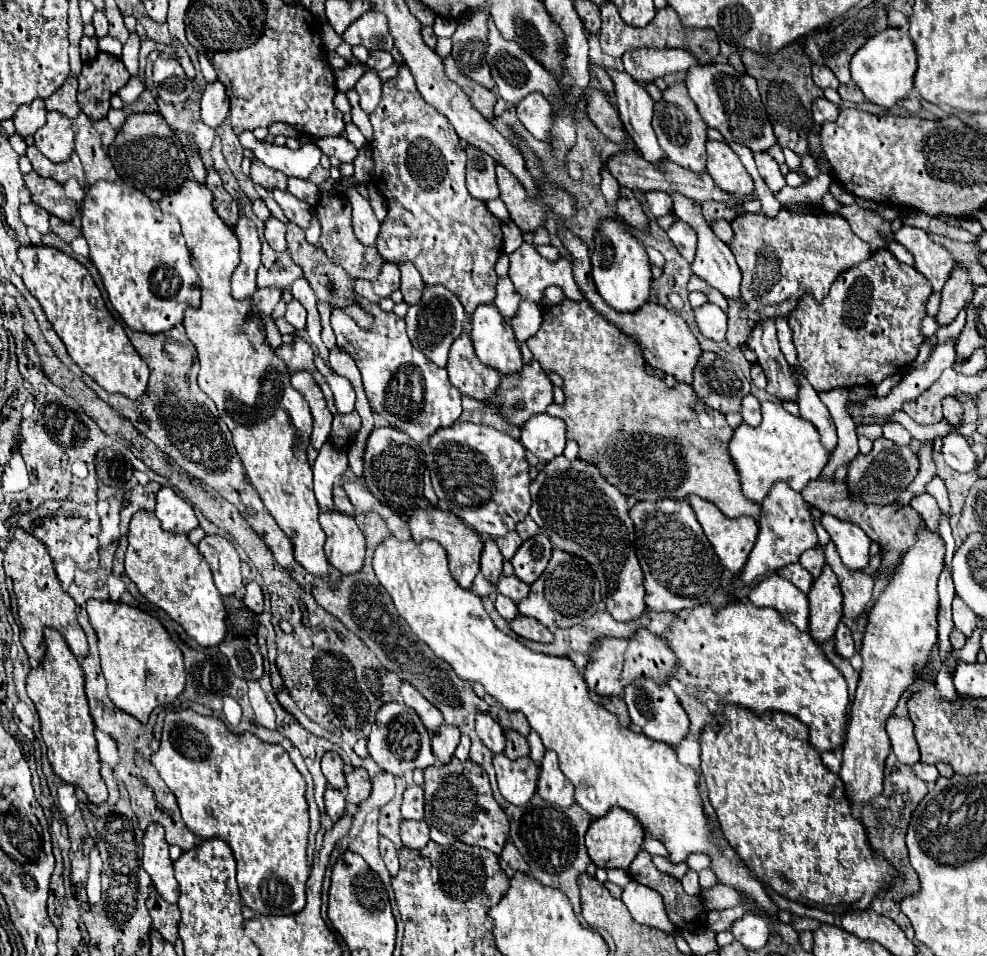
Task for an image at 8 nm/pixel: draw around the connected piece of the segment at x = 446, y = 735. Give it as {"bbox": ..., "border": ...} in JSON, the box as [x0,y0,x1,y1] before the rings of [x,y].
{"bbox":[432,725,460,763],"border":[[[440,725],[438,733],[432,735],[432,751],[436,755],[438,761],[448,763],[450,757],[454,755],[454,749],[460,741],[460,729],[456,729],[456,725]]]}

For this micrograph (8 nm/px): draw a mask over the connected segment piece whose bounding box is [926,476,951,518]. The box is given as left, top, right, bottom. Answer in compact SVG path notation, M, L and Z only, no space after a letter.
M936 476L926 485L926 492L932 495L938 503L942 514L950 517L950 500L948 496L948 489L944 481Z

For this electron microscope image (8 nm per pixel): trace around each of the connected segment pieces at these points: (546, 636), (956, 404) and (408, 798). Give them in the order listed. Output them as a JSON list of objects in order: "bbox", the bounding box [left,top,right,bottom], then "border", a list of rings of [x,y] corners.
[{"bbox":[510,615,554,643],"border":[[[518,615],[514,617],[510,623],[510,629],[524,637],[524,639],[530,639],[530,641],[540,641],[540,643],[552,643],[554,635],[548,631],[548,627],[544,627],[542,623],[538,623],[536,619],[532,617],[524,617],[524,615]]]},{"bbox":[942,397,962,425],"border":[[[944,397],[942,401],[942,411],[944,411],[944,419],[950,425],[960,425],[962,423],[962,405],[956,397]]]},{"bbox":[402,785,424,820],"border":[[[410,785],[410,787],[404,791],[402,817],[404,817],[404,819],[423,820],[424,805],[424,789],[418,787],[418,785]]]}]

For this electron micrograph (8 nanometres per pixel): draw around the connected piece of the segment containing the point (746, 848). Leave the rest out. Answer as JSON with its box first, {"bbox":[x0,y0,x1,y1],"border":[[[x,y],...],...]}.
{"bbox":[700,705,894,913],"border":[[[724,705],[722,713],[714,713],[712,721],[706,723],[700,737],[708,799],[730,847],[776,893],[830,913],[860,911],[870,907],[872,897],[892,881],[894,869],[872,851],[864,827],[852,817],[840,777],[826,769],[808,737],[808,725],[792,715],[772,711],[756,715],[738,705]]]}

